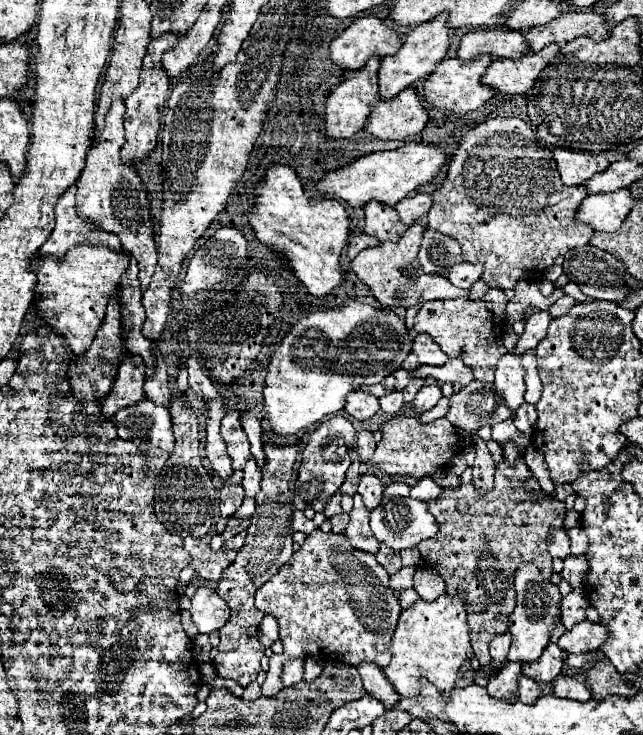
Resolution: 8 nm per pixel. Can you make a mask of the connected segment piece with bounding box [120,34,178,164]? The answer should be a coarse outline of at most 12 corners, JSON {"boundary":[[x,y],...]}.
{"boundary":[[178,34],[148,44],[140,84],[126,98],[122,162],[156,146],[170,78],[162,54]]}

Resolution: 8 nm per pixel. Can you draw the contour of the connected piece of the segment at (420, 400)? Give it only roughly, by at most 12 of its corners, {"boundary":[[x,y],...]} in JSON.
{"boundary":[[442,384],[422,386],[412,402],[416,414],[434,408],[442,396]]}

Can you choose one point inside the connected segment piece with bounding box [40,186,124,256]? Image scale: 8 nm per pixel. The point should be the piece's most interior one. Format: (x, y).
(71, 230)

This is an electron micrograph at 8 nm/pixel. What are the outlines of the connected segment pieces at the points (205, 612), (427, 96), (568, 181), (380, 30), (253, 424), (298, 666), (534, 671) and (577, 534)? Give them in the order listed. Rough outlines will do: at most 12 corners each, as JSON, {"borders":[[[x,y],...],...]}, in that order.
{"borders":[[[212,588],[196,590],[190,612],[200,634],[220,630],[228,604]],[[490,56],[442,60],[422,98],[446,114],[466,114],[494,96],[480,80]],[[554,150],[566,186],[610,166],[604,154]],[[358,18],[330,44],[346,72],[392,56],[404,38],[388,20]],[[242,412],[252,456],[264,466],[262,428],[256,414]],[[286,660],[282,684],[292,686],[304,678],[304,660]],[[550,642],[540,660],[522,666],[538,684],[562,674],[562,650]],[[582,528],[568,530],[572,556],[586,554],[588,536]]]}

